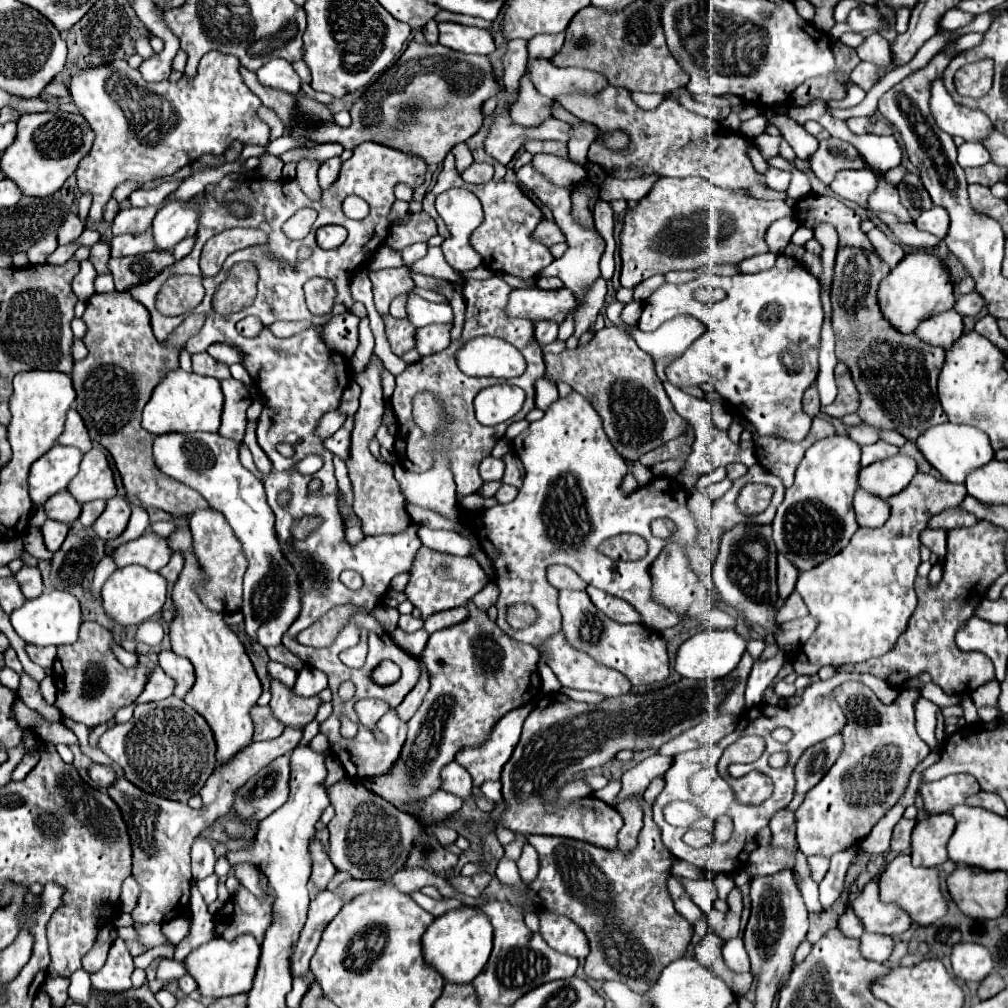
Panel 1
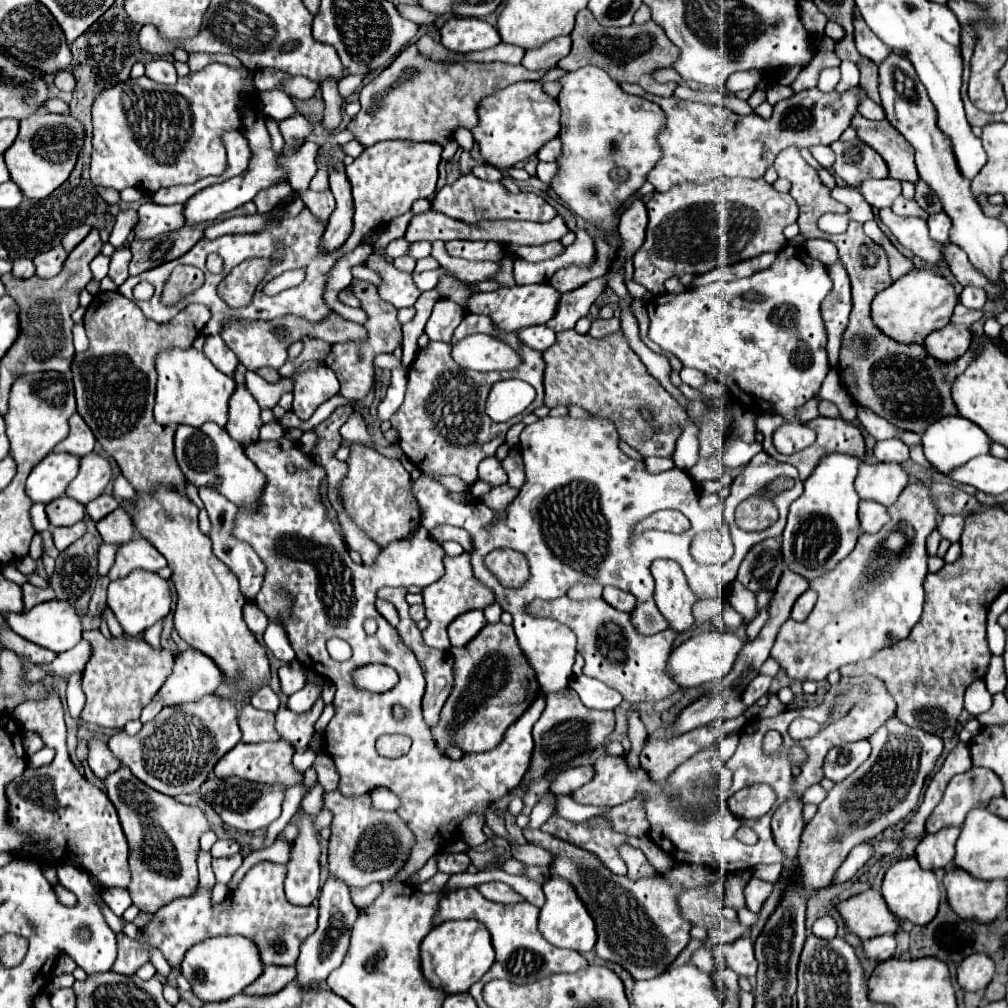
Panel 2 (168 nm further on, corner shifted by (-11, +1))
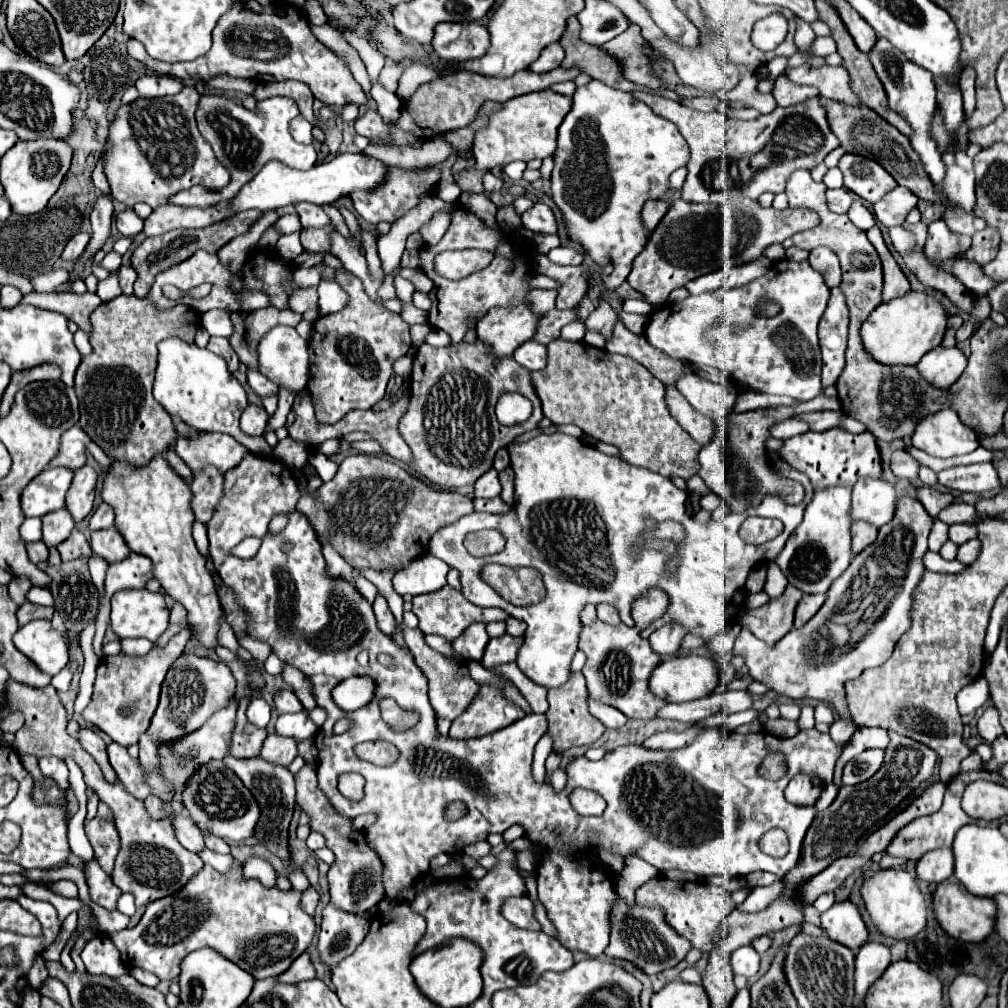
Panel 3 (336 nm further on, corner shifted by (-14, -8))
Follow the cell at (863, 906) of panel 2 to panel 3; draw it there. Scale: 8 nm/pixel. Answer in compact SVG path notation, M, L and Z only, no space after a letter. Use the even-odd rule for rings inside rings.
M851 901L835 903L829 911L821 913L821 927L831 939L843 943L851 951L859 951L859 947L869 939L869 929Z

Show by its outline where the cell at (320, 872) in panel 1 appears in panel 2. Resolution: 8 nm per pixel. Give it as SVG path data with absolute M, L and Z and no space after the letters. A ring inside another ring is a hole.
M328 878L328 882L324 884L320 898L318 898L318 928L314 934L310 934L310 938L306 938L300 946L300 956L296 962L298 968L298 976L296 980L302 986L316 986L318 982L326 980L328 974L340 966L340 962L344 960L348 946L350 946L350 934L352 934L352 926L358 918L358 908L352 904L350 900L350 892L348 886L342 882L336 882L334 878Z

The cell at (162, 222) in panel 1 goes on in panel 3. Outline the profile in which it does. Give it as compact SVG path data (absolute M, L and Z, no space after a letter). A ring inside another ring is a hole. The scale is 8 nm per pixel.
M341 153L329 161L317 163L309 171L299 171L285 163L269 161L249 183L241 187L241 191L229 201L229 207L231 207L231 213L239 213L247 209L259 209L259 211L283 209L301 201L309 201L317 205L335 203L337 199L341 199L343 195L349 195L355 189L369 191L371 187L377 187L383 181L383 171L385 171L385 165L381 161L365 155L351 155L351 153Z

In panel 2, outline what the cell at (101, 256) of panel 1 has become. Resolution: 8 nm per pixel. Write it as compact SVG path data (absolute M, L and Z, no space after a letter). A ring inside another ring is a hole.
M116 248L116 252L112 254L112 262L110 262L110 272L108 276L120 286L128 280L128 264L132 260L132 252L130 248Z

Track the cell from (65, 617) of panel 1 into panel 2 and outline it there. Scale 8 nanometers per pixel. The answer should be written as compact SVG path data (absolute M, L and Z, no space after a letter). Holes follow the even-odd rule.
M50 600L50 602L42 602L42 604L34 606L28 612L22 612L22 614L6 614L6 620L18 636L22 636L42 648L48 648L56 654L62 654L62 652L74 648L82 638L80 614L66 600Z

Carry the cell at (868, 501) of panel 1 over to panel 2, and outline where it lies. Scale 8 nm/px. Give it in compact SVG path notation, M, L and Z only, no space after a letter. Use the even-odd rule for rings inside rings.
M862 500L858 508L858 520L860 520L862 534L872 534L872 532L878 532L888 522L888 512L878 502Z

